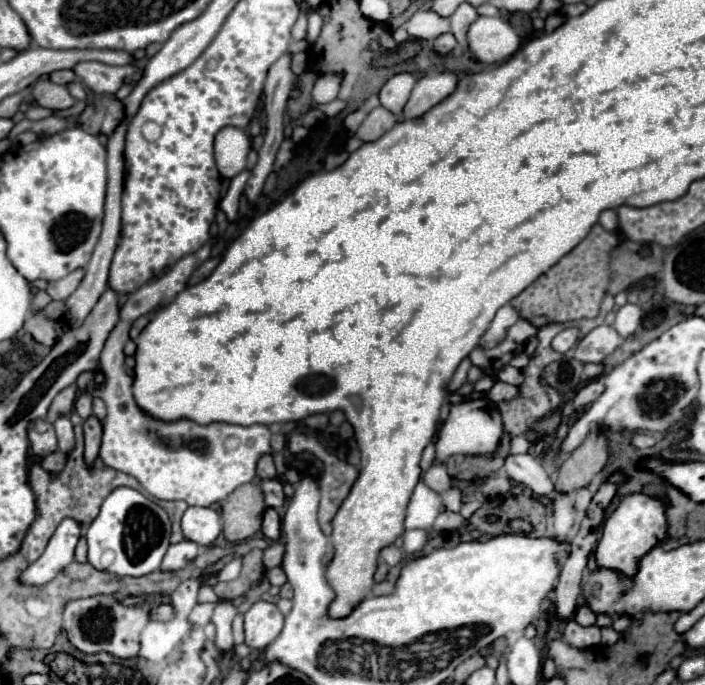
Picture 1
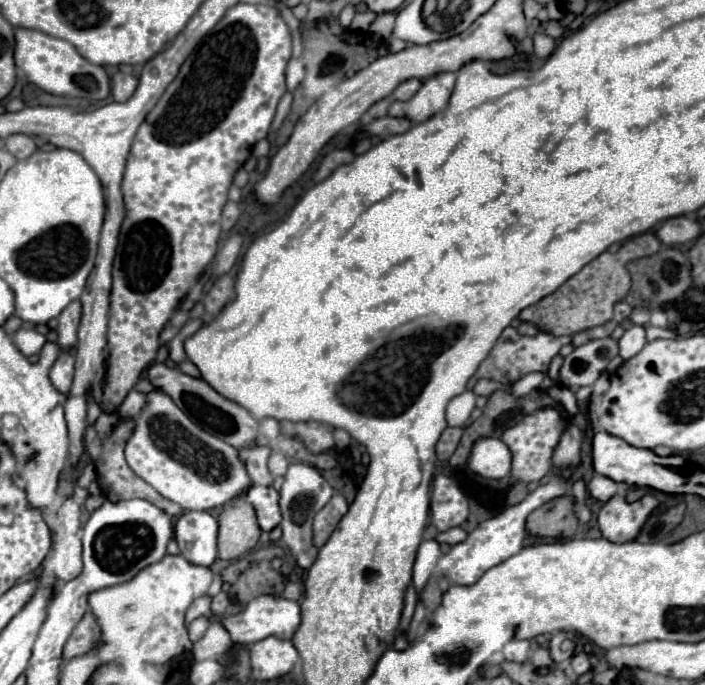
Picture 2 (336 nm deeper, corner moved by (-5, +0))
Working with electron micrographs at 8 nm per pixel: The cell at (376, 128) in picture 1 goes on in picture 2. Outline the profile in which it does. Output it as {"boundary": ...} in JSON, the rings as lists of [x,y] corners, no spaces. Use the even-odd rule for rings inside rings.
{"boundary":[[[439,73],[423,81],[421,89],[409,101],[393,101],[389,107],[391,117],[407,117],[413,123],[421,123],[447,107],[455,85],[455,73]]]}

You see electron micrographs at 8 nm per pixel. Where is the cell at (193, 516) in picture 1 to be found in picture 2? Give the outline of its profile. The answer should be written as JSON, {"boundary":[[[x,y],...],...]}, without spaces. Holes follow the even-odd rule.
{"boundary":[[[187,511],[177,519],[175,525],[175,541],[179,543],[181,555],[195,563],[209,567],[217,559],[217,519],[207,511]]]}

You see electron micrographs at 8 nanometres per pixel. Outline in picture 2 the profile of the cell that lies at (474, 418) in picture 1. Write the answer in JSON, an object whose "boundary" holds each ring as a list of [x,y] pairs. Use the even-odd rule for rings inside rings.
{"boundary":[[[479,437],[469,455],[469,469],[487,479],[503,479],[511,473],[511,451],[497,437]]]}

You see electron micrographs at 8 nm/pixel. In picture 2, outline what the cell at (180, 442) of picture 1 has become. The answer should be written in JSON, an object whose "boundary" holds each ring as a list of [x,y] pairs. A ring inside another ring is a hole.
{"boundary":[[[149,391],[145,407],[133,421],[135,427],[125,443],[127,465],[165,499],[181,505],[185,511],[221,507],[249,489],[251,479],[245,463],[239,459],[239,451],[219,437],[197,429],[163,391]]]}

